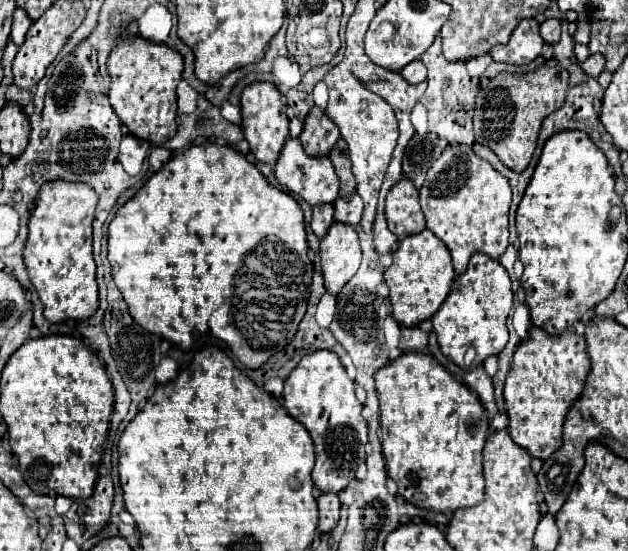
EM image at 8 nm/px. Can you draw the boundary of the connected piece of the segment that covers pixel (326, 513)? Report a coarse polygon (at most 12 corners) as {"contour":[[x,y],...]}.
{"contour":[[337,494],[317,498],[321,534],[329,534],[339,522]]}

